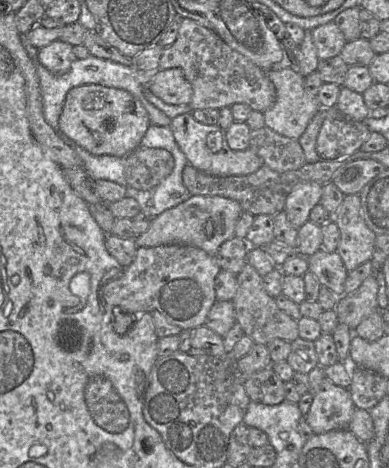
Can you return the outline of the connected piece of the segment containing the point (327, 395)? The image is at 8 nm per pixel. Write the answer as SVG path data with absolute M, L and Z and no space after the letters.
M324 378L305 418L314 434L344 430L348 429L355 408L348 388Z

